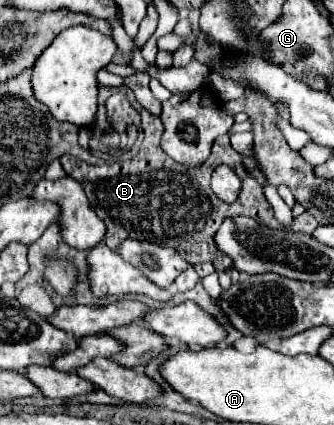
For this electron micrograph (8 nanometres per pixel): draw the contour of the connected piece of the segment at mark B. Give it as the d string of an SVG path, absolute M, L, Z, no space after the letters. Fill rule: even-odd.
M130 92L130 100L132 104L138 108L140 116L142 116L142 122L144 122L144 142L140 146L140 152L130 158L130 160L124 160L124 162L116 162L112 166L96 166L96 164L86 164L82 160L78 160L76 156L70 156L70 154L64 154L60 158L60 164L64 168L64 172L74 178L76 182L80 182L86 190L86 196L90 200L90 204L94 206L96 214L104 220L106 224L106 236L104 236L104 244L110 248L110 250L116 250L118 244L126 238L138 238L138 240L150 240L150 242L156 242L160 246L168 246L168 248L174 248L178 250L178 254L182 254L190 264L200 264L200 262L206 262L210 260L214 264L214 268L220 272L220 270L230 270L232 268L232 262L226 254L222 254L216 246L214 246L214 232L218 230L218 226L234 216L234 214L246 214L250 218L254 218L256 222L260 224L268 224L268 226L276 226L278 220L274 218L274 210L272 206L268 204L268 200L264 198L262 194L262 188L258 182L254 182L254 178L248 174L248 170L242 166L242 156L230 146L230 140L228 140L228 134L224 136L218 136L214 140L214 146L212 146L212 154L210 158L202 164L202 168L198 170L190 170L178 162L174 162L168 154L164 154L164 150L160 148L160 136L162 136L162 122L158 116L152 116L148 110L144 110L132 96ZM212 164L230 164L238 176L242 178L244 186L242 186L242 192L238 196L236 202L232 204L226 204L222 202L210 188L210 174L212 174Z

